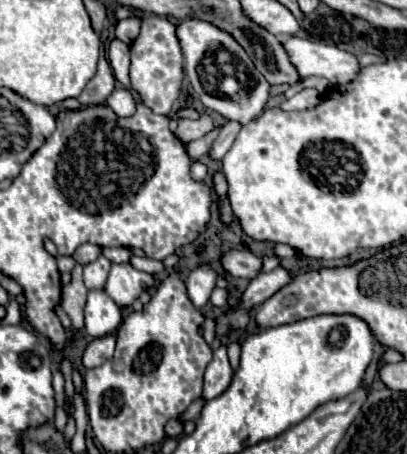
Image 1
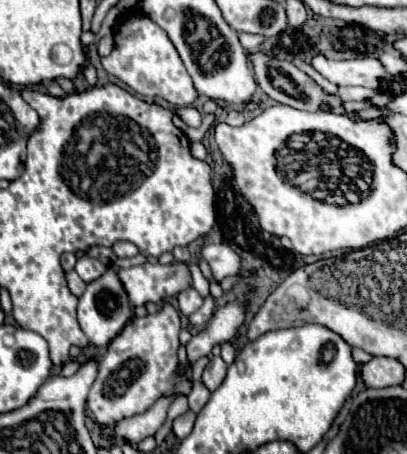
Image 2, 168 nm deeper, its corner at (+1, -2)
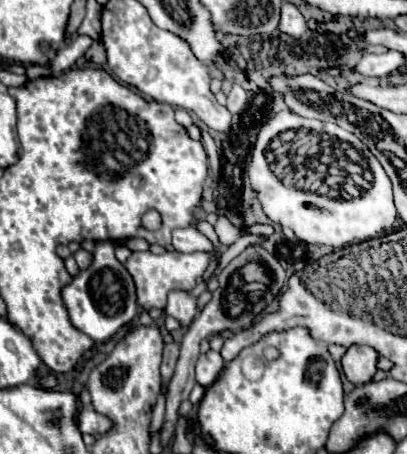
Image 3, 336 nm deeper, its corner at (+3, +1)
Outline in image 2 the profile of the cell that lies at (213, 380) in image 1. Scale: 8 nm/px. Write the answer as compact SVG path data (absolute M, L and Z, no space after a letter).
M213 356L211 362L207 364L205 372L203 372L203 384L213 392L225 378L225 372L227 372L227 364L223 362L221 356Z

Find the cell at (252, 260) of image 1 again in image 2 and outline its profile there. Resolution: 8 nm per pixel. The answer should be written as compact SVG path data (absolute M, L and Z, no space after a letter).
M203 244L201 246L201 256L211 266L213 278L217 282L221 282L227 276L237 274L239 264L241 264L239 256L227 244Z

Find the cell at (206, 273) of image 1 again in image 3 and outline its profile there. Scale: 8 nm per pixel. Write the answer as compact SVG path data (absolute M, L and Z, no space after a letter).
M173 291L173 293L169 293L165 313L175 317L175 319L179 319L185 327L193 321L197 311L199 311L199 307L197 307L197 297L195 295L191 295L187 291Z

